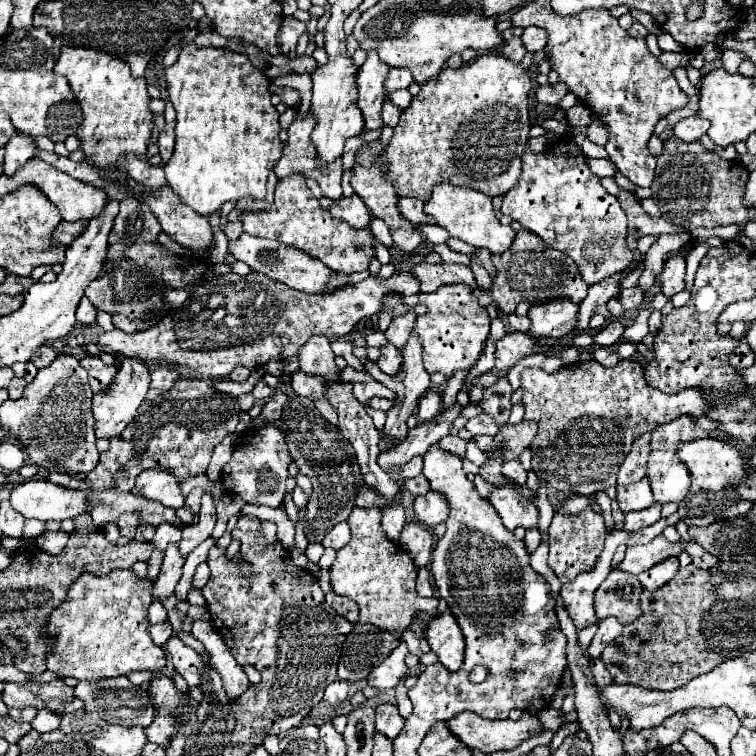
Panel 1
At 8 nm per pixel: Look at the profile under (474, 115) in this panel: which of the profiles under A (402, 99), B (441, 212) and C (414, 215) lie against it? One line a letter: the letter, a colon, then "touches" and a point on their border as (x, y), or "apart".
A: touches (409, 105)
B: touches (460, 185)
C: touches (412, 197)

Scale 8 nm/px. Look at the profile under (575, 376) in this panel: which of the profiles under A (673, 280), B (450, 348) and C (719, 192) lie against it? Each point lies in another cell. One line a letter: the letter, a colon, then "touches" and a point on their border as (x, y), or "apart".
A: apart
B: apart
C: apart

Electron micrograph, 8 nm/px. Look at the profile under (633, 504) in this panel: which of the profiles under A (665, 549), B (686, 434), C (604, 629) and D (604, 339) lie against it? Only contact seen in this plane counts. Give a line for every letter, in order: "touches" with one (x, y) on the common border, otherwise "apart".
A: apart
B: touches (651, 488)
C: apart
D: apart

